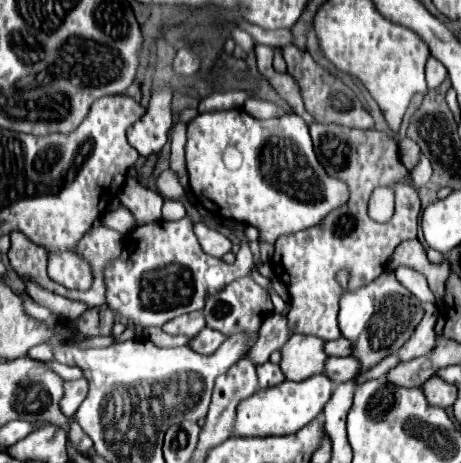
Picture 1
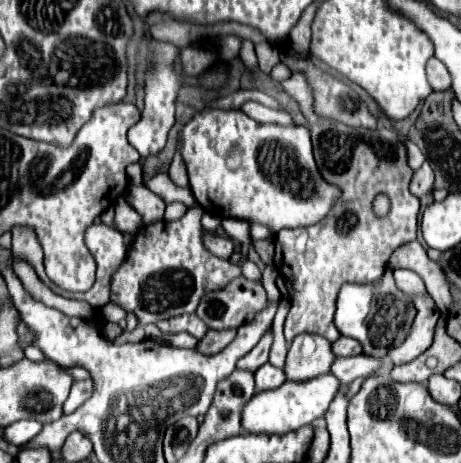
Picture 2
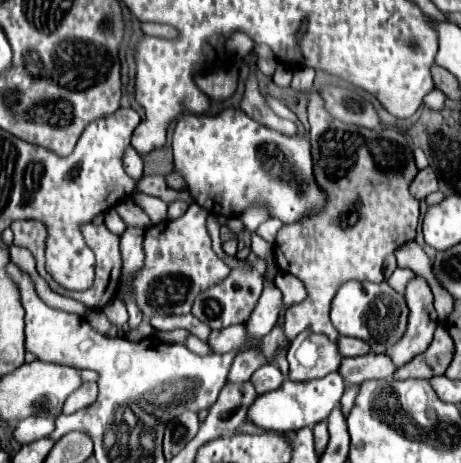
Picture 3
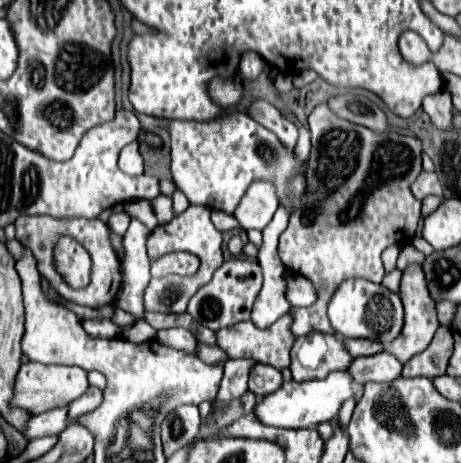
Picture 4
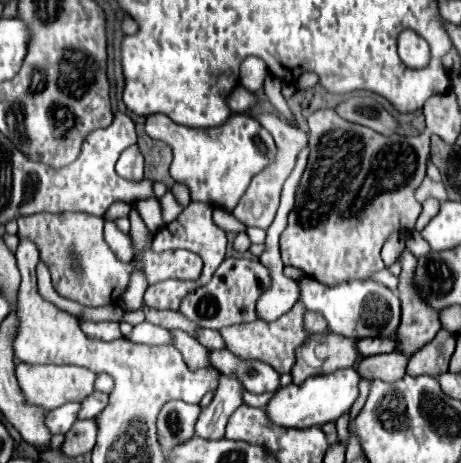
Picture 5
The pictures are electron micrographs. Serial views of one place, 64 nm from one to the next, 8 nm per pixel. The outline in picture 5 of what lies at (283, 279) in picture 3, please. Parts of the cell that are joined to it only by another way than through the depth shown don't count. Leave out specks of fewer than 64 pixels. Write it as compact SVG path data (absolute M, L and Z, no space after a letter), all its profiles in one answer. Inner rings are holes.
M300 278L300 286L300 302L306 306L306 310L320 312L328 322L328 330L334 334L342 334L348 338L366 338L380 334L386 336L396 332L400 324L398 296L374 280L348 280L336 286L326 286L312 278Z

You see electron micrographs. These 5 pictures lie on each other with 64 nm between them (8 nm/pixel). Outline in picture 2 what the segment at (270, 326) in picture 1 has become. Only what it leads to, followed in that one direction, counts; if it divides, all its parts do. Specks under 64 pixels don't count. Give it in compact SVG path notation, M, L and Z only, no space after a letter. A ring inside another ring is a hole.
M268 332L258 344L256 348L252 348L246 356L242 356L236 364L238 370L250 370L250 372L256 372L262 364L268 362L268 352L270 352L270 346L272 346L272 332Z

